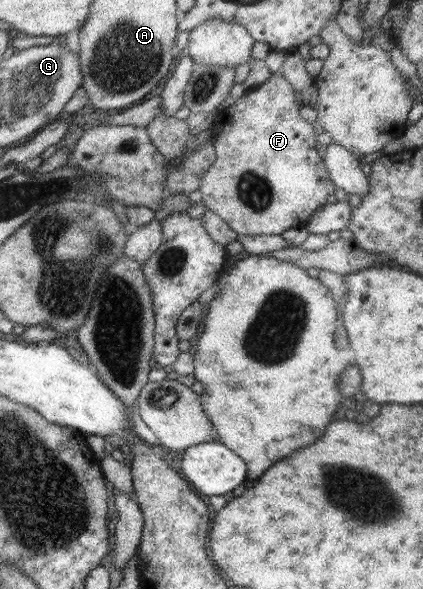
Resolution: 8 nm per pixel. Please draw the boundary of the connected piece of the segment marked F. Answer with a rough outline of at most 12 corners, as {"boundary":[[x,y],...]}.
{"boundary":[[289,83],[219,109],[201,204],[237,236],[305,227],[334,184]]}

